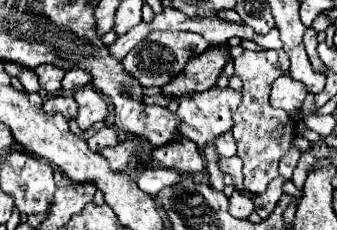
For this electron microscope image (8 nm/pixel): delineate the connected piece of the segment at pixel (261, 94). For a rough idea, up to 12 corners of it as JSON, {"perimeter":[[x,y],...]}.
{"perimeter":[[280,51],[234,57],[242,79],[232,135],[254,195],[278,175],[296,121],[268,103]]}

